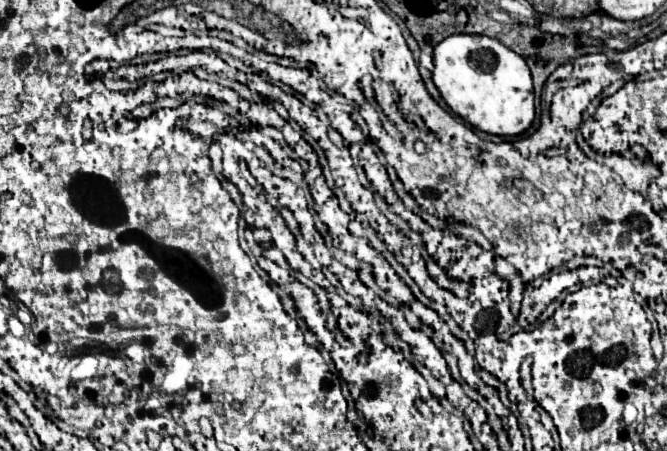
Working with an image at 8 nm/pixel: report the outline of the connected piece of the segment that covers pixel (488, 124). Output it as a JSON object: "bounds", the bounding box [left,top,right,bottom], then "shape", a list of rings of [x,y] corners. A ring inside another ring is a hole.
{"bounds":[432,34,534,136],"shape":[[[454,34],[434,48],[432,80],[444,102],[472,128],[494,136],[520,136],[534,118],[534,86],[526,60],[488,36]]]}

